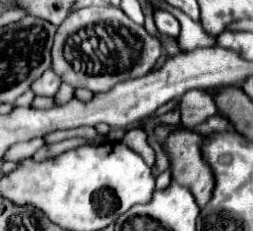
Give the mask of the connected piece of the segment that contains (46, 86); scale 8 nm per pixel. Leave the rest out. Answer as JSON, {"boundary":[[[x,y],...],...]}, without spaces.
{"boundary":[[[47,69],[47,71],[45,71],[45,73],[43,73],[43,75],[41,75],[33,85],[31,85],[31,89],[33,89],[35,95],[55,97],[59,85],[61,85],[61,79],[59,79],[51,69]]]}

